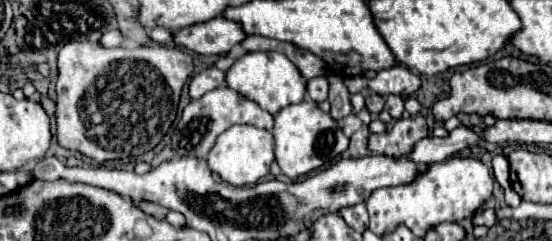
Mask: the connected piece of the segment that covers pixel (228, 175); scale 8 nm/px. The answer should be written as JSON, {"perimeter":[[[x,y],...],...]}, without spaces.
{"perimeter":[[[231,126],[227,128],[211,148],[207,162],[213,172],[221,176],[221,180],[233,184],[233,186],[247,186],[257,184],[261,178],[269,174],[269,166],[275,160],[275,138],[269,130],[261,130],[257,126]]]}

